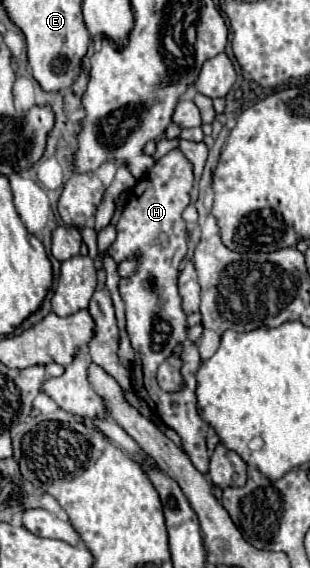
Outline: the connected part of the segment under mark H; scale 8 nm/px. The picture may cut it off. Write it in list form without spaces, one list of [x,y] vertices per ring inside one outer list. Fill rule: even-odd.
[[[172,149],[168,155],[156,161],[156,165],[150,169],[150,173],[134,185],[134,189],[128,195],[128,203],[120,215],[120,221],[116,225],[118,229],[118,239],[116,251],[114,251],[114,261],[122,263],[126,259],[136,259],[138,267],[130,277],[120,279],[120,295],[126,305],[126,333],[132,341],[136,359],[132,365],[132,373],[136,377],[138,391],[142,393],[144,401],[150,405],[152,413],[158,415],[170,429],[174,429],[180,439],[182,439],[182,449],[188,453],[192,465],[200,473],[208,473],[208,451],[206,451],[206,433],[210,425],[198,415],[196,409],[196,371],[202,363],[200,353],[196,345],[188,339],[188,323],[186,323],[186,313],[182,309],[182,299],[178,293],[178,267],[186,255],[186,241],[188,241],[188,231],[186,231],[186,221],[182,219],[182,211],[190,203],[190,189],[194,185],[194,175],[192,175],[192,163],[180,153],[180,149]],[[174,347],[182,347],[182,363],[184,363],[184,389],[178,393],[166,393],[158,387],[156,383],[156,369],[158,365],[168,359],[174,353]]]

